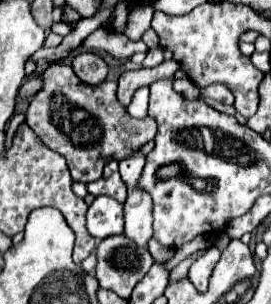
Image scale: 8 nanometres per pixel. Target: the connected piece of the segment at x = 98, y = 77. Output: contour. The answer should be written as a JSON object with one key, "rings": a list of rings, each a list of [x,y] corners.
{"rings":[[[91,51],[79,53],[73,59],[71,67],[73,67],[75,75],[87,85],[99,85],[107,77],[107,63],[97,53],[91,53]]]}

